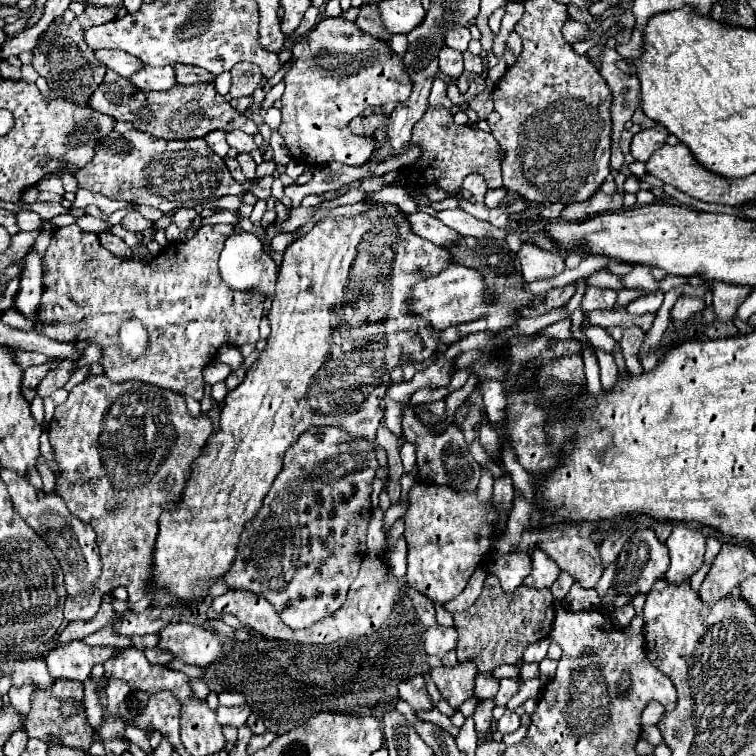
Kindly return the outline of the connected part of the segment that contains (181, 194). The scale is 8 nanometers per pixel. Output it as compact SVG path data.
M129 130L129 132L111 132L109 136L105 136L105 140L101 140L101 144L97 144L97 152L93 156L93 160L85 166L85 168L77 168L77 172L71 172L77 182L79 188L91 190L91 192L99 192L109 200L127 200L133 204L147 204L153 208L159 208L161 212L171 212L175 208L193 208L197 204L207 204L213 202L225 194L239 194L241 186L239 182L233 180L233 176L229 174L225 160L221 156L217 156L203 138L195 138L195 140L159 140L153 138L149 134L143 134L139 130Z

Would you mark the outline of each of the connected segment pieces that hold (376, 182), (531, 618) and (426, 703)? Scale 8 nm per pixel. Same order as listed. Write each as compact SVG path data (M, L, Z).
M369 176L369 178L363 178L359 184L359 188L365 192L365 196L379 192L383 186L385 186L385 176L375 176L375 178Z
M489 574L483 582L483 592L475 600L475 604L463 612L453 614L455 630L459 634L457 638L457 658L463 660L475 660L479 672L495 670L501 664L515 664L521 660L525 646L543 640L551 632L555 606L553 606L553 594L547 588L533 590L527 586L517 588L515 596L517 606L513 606L513 594L505 594L501 590L501 584L493 574Z
M411 676L411 678L403 680L399 684L397 696L403 698L407 704L411 704L413 710L417 710L417 712L429 712L433 708L431 696L423 682L423 676Z

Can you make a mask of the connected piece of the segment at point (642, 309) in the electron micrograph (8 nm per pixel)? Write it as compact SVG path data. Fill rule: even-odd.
M655 290L655 292L645 294L645 296L637 298L635 302L631 302L627 306L627 310L631 314L647 314L647 312L655 314L661 308L661 304L663 304L663 290Z

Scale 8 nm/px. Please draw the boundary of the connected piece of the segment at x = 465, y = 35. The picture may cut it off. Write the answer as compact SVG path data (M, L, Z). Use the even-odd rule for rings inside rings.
M453 26L445 34L445 44L449 48L453 48L453 50L459 50L459 52L465 52L467 50L469 40L471 40L471 34L469 34L469 28L465 28L465 26Z

